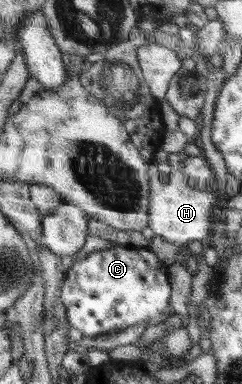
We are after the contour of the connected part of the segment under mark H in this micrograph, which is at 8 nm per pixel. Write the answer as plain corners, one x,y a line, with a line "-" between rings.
156,163
149,166
149,184
152,185
149,197
149,229
154,235
177,246
189,244
191,241
201,240
209,235
209,211
215,205
213,193
207,190
197,190
188,185
188,177
181,170
173,170
167,183
161,181
161,173

